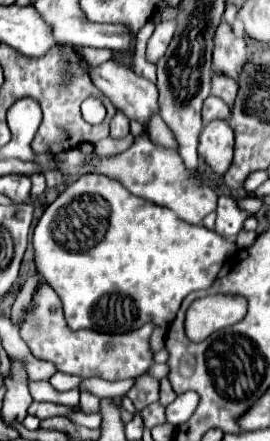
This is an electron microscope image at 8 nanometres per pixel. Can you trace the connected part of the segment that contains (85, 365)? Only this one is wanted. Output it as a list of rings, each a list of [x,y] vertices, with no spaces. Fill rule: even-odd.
[[[43,281],[33,293],[31,309],[27,311],[27,317],[23,319],[21,325],[21,337],[37,359],[51,361],[57,367],[57,371],[77,377],[101,377],[107,381],[117,381],[117,379],[135,379],[147,373],[149,367],[155,363],[153,349],[149,345],[153,329],[155,329],[153,323],[145,323],[141,329],[123,335],[107,335],[91,329],[71,331],[65,323],[59,295]]]

